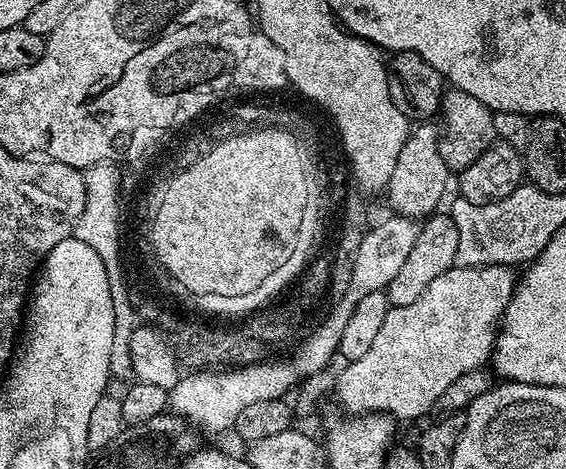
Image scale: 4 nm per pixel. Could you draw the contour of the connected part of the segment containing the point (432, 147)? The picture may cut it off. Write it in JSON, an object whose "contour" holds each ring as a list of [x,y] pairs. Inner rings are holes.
{"contour":[[[432,122],[417,125],[408,135],[402,150],[398,154],[398,162],[394,162],[394,174],[390,174],[387,203],[392,203],[391,211],[398,216],[408,216],[420,222],[433,215],[448,188],[450,173],[442,158],[439,127]]]}

